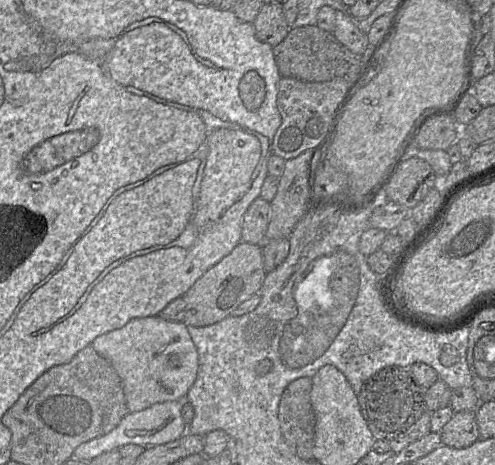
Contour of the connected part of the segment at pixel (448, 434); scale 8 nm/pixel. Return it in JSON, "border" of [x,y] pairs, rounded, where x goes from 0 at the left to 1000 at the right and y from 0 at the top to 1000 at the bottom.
{"border":[[[960,886],[917,888],[889,927],[891,955],[919,966],[952,959],[968,946],[968,925]]]}

